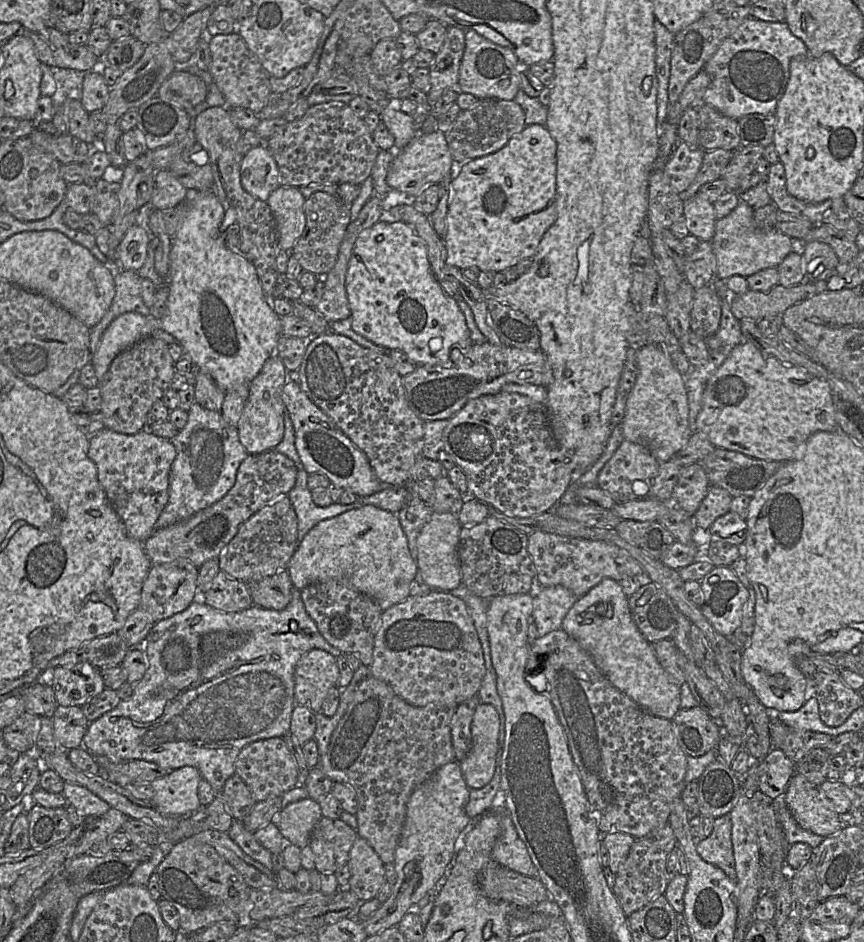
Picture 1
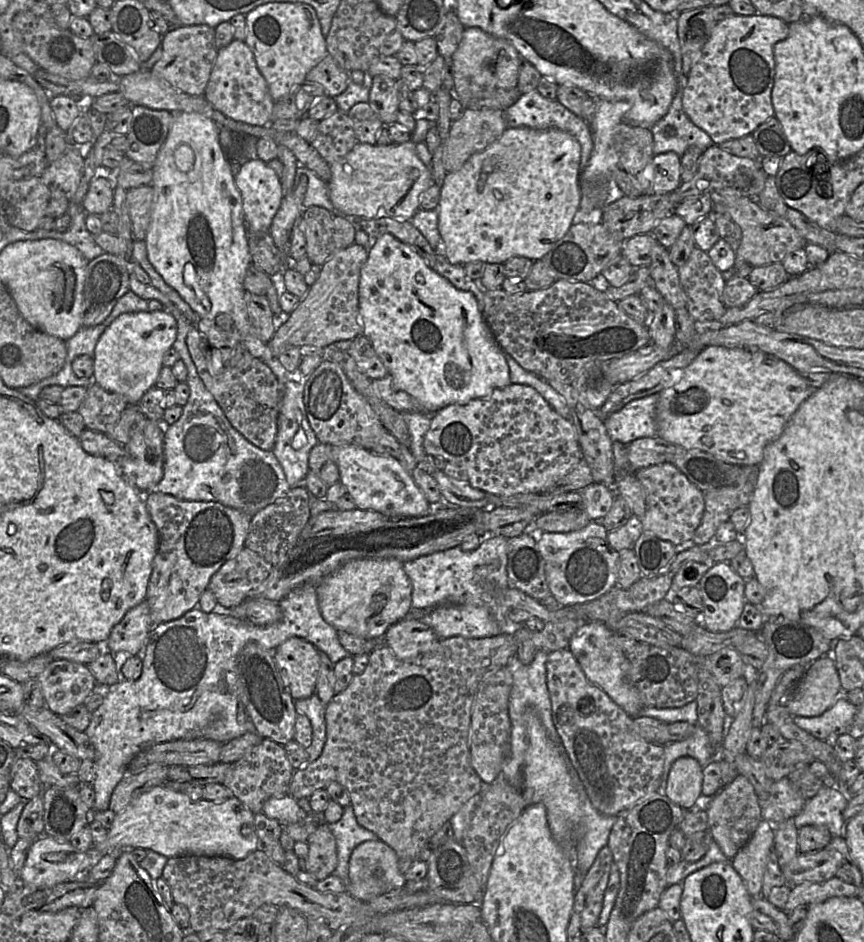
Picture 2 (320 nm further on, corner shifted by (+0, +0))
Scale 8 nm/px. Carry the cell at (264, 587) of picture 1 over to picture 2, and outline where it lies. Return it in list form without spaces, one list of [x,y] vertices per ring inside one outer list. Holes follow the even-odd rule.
[[[243,547],[232,559],[226,561],[217,572],[215,572],[208,584],[217,602],[225,609],[230,609],[244,600],[253,597],[269,577],[273,566],[256,552]]]

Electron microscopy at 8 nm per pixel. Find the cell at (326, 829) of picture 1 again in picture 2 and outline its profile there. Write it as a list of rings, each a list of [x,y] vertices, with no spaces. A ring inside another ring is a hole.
[[[329,824],[319,826],[308,840],[308,855],[305,861],[305,870],[317,881],[324,880],[332,875],[337,867],[336,840]]]

